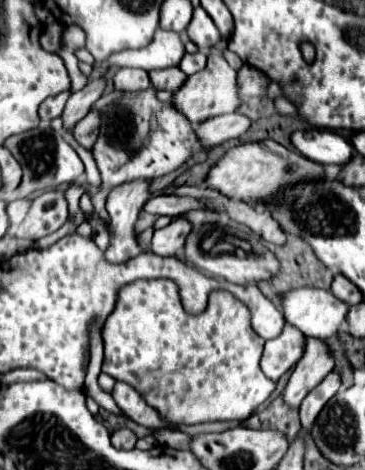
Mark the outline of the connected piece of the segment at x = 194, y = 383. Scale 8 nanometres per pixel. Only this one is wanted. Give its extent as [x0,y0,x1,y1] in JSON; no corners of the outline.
[102,279,276,423]

